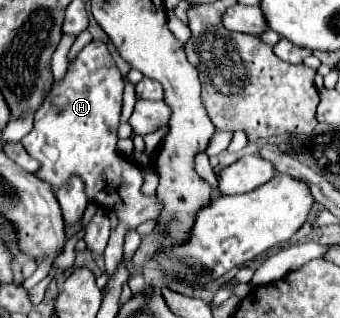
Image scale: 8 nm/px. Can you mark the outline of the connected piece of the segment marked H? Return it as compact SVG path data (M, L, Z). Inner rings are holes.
M90 42L78 58L70 64L64 80L52 86L52 92L44 98L40 112L34 116L34 128L20 142L26 152L36 158L42 168L38 176L48 180L54 190L58 190L70 174L80 174L86 184L86 194L96 204L118 212L118 228L110 234L104 260L108 282L116 274L116 268L122 260L122 244L124 234L128 230L136 230L138 224L146 220L154 220L160 214L160 202L156 196L144 196L140 192L142 172L140 168L118 154L116 148L116 130L120 124L122 112L122 92L124 78L108 52L104 42Z

